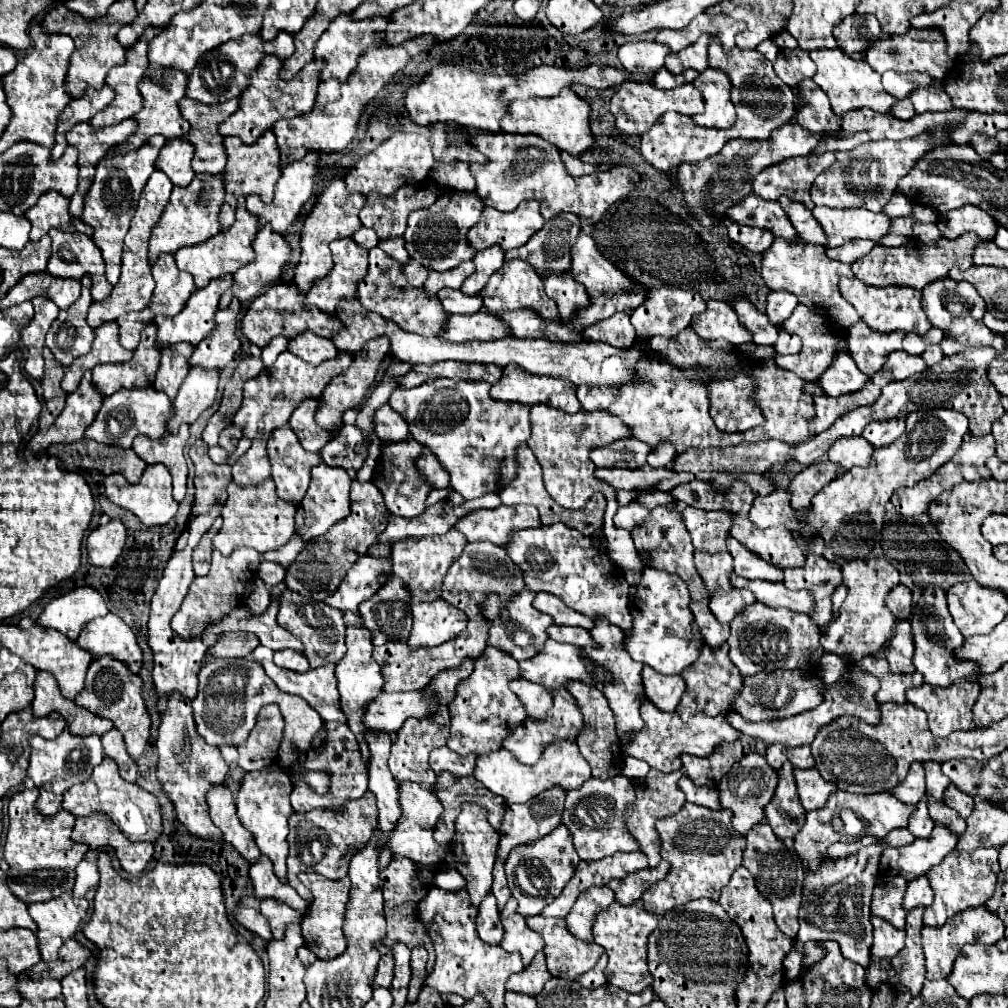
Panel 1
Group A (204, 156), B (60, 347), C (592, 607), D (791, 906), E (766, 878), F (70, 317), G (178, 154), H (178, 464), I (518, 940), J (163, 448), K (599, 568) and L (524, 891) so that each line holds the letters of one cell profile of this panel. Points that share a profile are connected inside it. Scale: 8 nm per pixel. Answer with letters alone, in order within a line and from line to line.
A
B F
C K
D E
G
H J
I
L

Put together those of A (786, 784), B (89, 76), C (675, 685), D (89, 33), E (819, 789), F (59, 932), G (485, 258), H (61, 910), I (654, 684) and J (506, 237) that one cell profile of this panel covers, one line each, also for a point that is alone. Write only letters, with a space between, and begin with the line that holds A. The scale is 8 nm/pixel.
A
B D
C I
E
F H
G
J

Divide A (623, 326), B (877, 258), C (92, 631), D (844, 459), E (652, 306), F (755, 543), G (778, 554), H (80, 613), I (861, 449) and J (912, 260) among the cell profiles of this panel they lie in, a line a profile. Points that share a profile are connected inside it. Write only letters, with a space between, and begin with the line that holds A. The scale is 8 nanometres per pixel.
A
B J
C
D I
E
F G
H

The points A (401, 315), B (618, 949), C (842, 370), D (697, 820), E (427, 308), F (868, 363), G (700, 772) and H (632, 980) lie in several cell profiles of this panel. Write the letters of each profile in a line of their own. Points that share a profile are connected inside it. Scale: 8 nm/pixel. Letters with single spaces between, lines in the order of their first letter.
A E
B H
C
D
F
G

